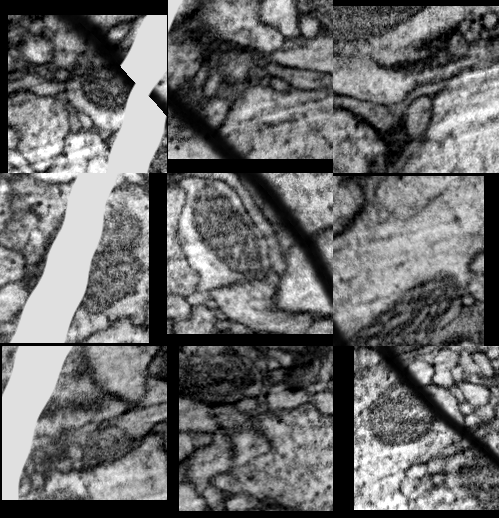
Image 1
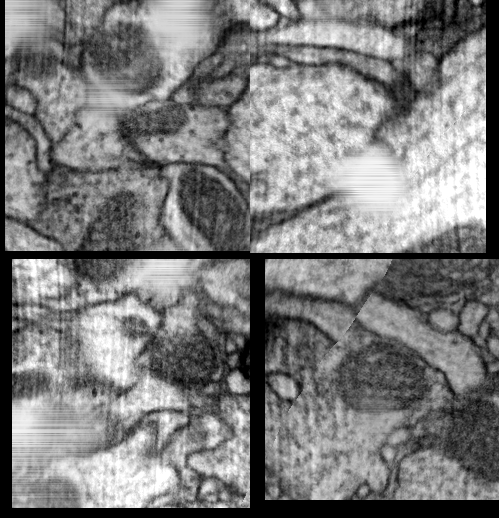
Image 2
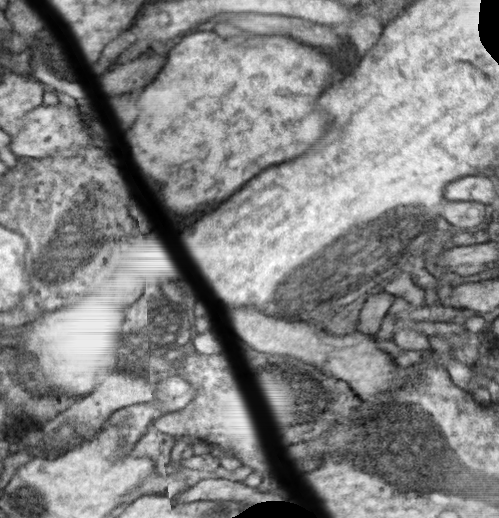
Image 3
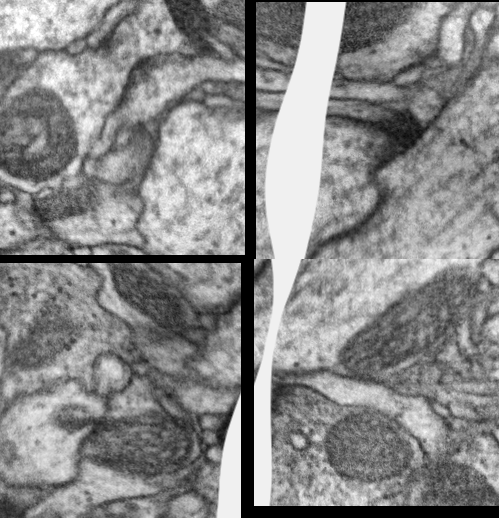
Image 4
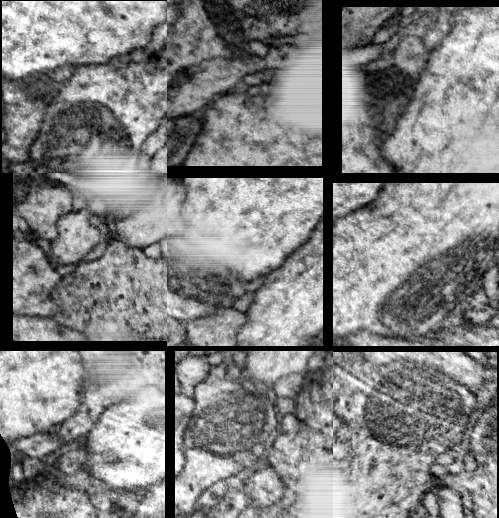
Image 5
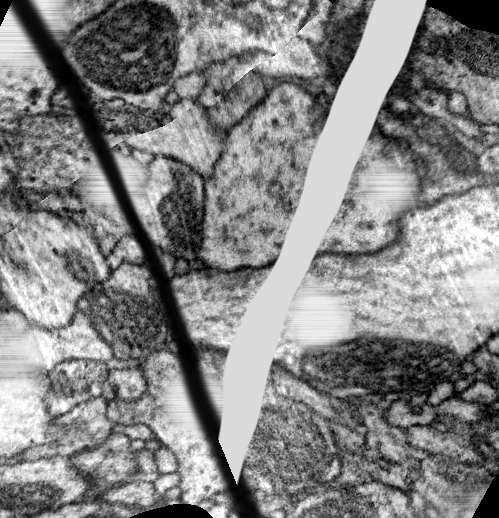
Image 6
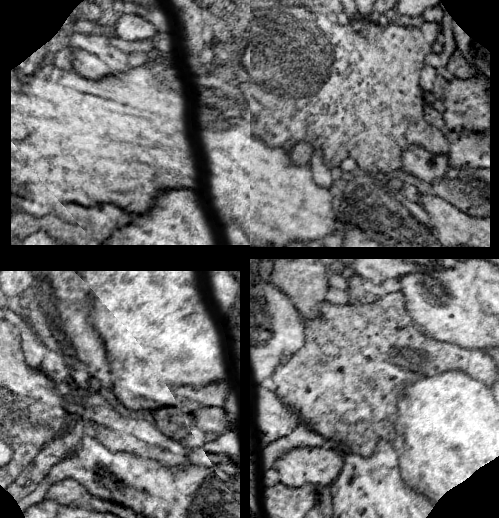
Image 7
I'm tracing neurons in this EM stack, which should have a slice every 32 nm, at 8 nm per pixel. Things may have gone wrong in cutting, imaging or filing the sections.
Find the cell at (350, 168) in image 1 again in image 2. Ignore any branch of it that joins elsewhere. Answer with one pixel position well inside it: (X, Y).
(290, 132)

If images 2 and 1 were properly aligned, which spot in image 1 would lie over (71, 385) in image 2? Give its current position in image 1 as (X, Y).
(74, 406)

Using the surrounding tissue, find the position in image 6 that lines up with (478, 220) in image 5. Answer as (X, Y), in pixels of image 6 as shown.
(460, 335)

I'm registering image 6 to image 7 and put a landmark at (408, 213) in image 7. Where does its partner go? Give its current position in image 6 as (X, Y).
(111, 330)

